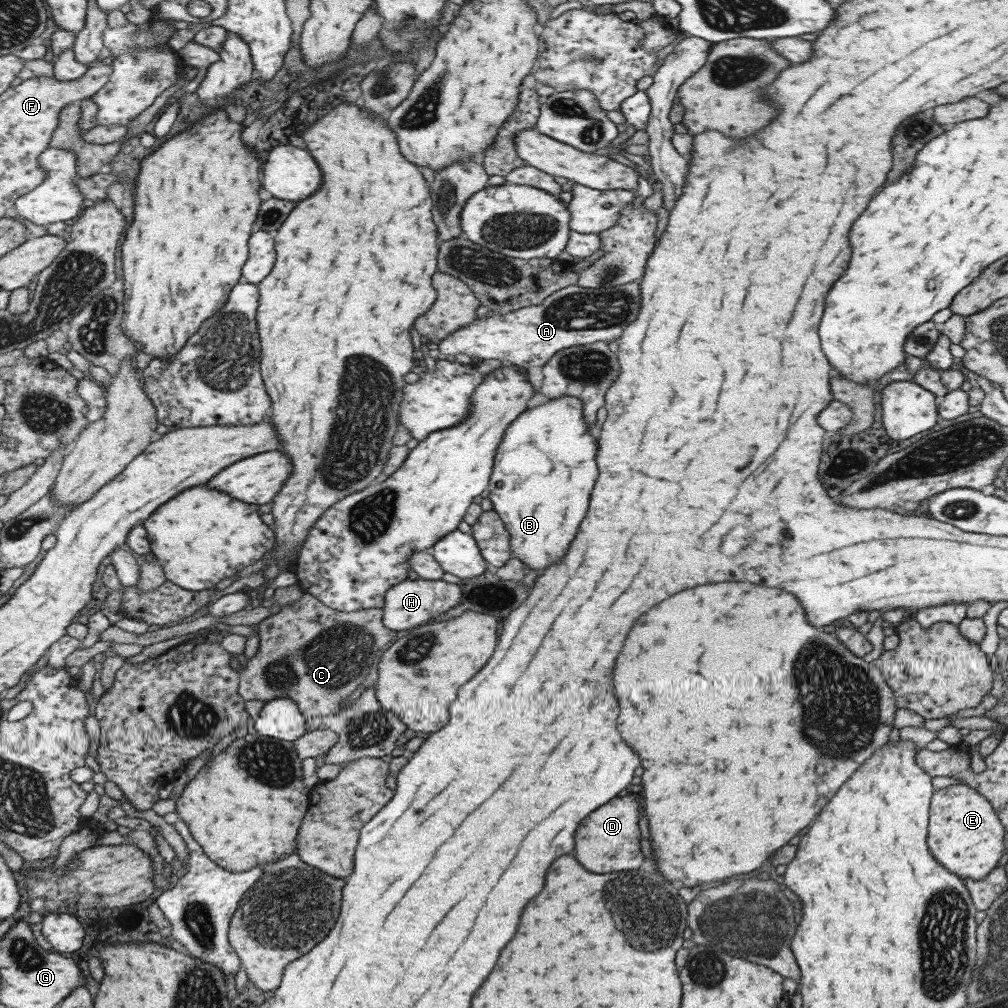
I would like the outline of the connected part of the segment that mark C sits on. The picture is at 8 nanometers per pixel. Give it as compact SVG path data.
M303 592L295 603L274 609L272 614L258 623L259 645L255 654L247 660L245 668L238 673L237 693L244 701L289 698L297 704L304 718L325 716L329 712L333 714L341 708L343 699L357 688L357 684L361 684L365 672L369 672L369 664L379 660L382 652L397 638L395 632L385 628L381 609L337 612Z

